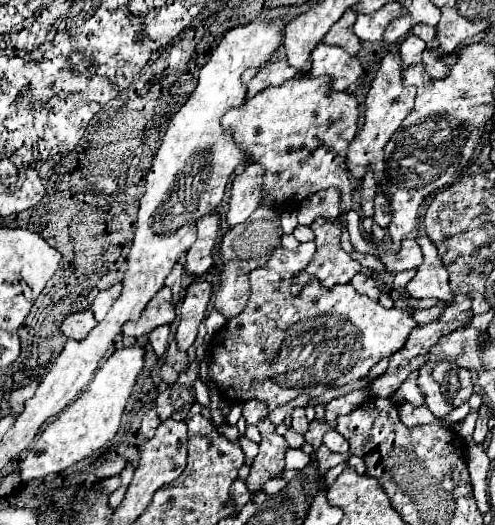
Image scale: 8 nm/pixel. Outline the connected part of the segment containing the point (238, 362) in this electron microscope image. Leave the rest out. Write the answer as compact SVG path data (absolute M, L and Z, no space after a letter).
M314 241L302 243L300 249L296 249L296 251L286 251L286 249L282 249L282 247L276 249L274 255L270 257L270 261L268 261L264 267L254 269L254 271L250 273L250 299L248 299L246 309L242 309L242 313L238 313L236 317L228 319L228 321L224 323L224 327L212 337L212 341L210 341L210 365L208 365L208 375L210 375L210 381L216 385L220 397L222 397L222 399L228 399L230 405L234 405L234 403L244 403L244 401L248 401L248 399L258 399L258 401L262 401L262 403L268 405L268 411L272 411L274 407L284 405L284 403L296 399L298 395L318 397L318 395L322 395L324 391L328 391L328 389L332 389L332 387L342 387L342 385L346 385L346 383L350 383L350 381L364 379L364 377L368 375L368 371L370 371L380 359L392 357L392 353L398 353L398 351L404 347L408 333L418 325L418 323L412 319L412 313L410 313L410 311L402 311L402 309L394 309L394 307L392 307L392 309L384 309L378 301L372 301L370 297L360 295L360 293L358 293L352 285L348 285L348 283L346 283L346 285L334 285L332 289L324 289L320 283L308 281L308 285L304 285L304 289L300 289L298 295L292 295L292 293L290 293L290 285L292 285L292 283L296 281L296 277L306 269L306 265L312 261L314 253L316 253L316 243L314 243Z

